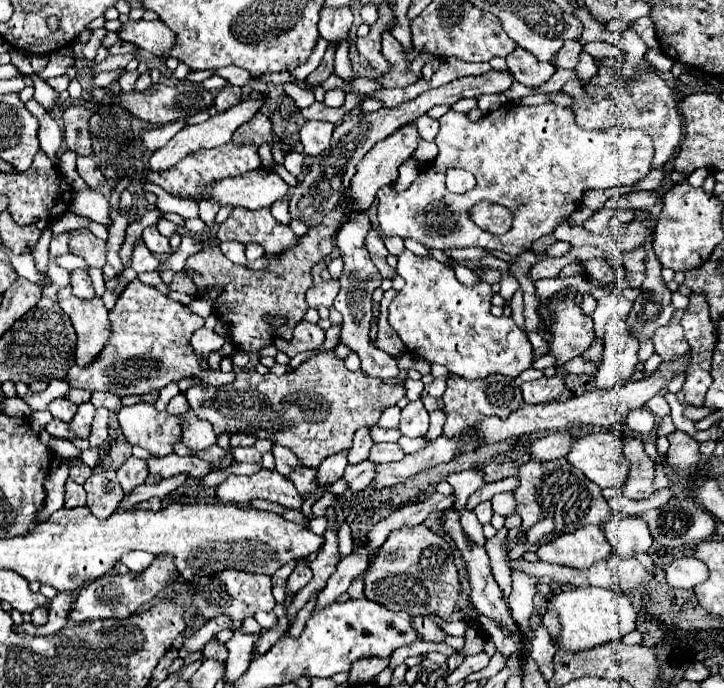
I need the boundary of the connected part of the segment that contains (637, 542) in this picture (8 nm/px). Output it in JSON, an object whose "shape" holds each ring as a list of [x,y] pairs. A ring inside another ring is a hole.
{"shape":[[[612,515],[604,523],[604,533],[620,557],[632,557],[634,551],[648,551],[652,545],[648,523],[640,517]]]}

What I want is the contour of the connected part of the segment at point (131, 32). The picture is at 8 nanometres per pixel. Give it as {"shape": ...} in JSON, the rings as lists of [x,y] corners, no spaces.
{"shape":[[[158,19],[126,21],[120,27],[118,37],[124,41],[130,41],[132,45],[148,53],[158,53],[158,49],[170,49],[170,41],[174,41],[174,35],[168,33],[168,29],[164,29],[164,25]]]}

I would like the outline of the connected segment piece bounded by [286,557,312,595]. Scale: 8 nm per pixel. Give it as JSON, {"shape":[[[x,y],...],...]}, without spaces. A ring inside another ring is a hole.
{"shape":[[[304,557],[304,559],[298,559],[296,569],[294,569],[292,575],[288,577],[286,591],[288,591],[290,595],[296,595],[296,593],[298,593],[298,591],[312,579],[312,571],[310,571],[310,567],[308,567],[304,561],[306,561],[306,557]]]}

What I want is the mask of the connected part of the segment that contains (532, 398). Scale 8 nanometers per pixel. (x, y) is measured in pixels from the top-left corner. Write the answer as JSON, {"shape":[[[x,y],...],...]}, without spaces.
{"shape":[[[558,373],[556,377],[540,377],[530,383],[522,383],[522,397],[526,403],[548,403],[558,399],[566,391],[564,375]]]}

